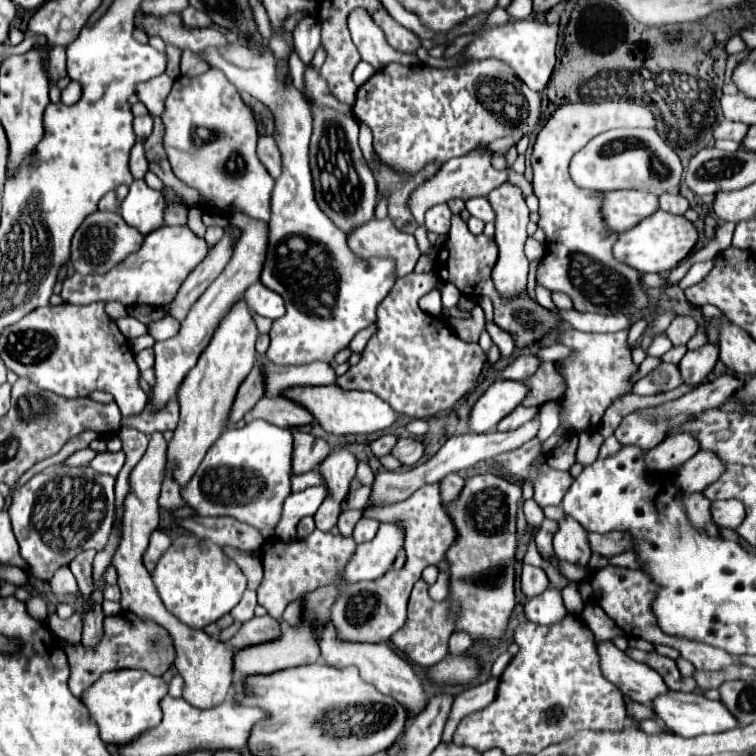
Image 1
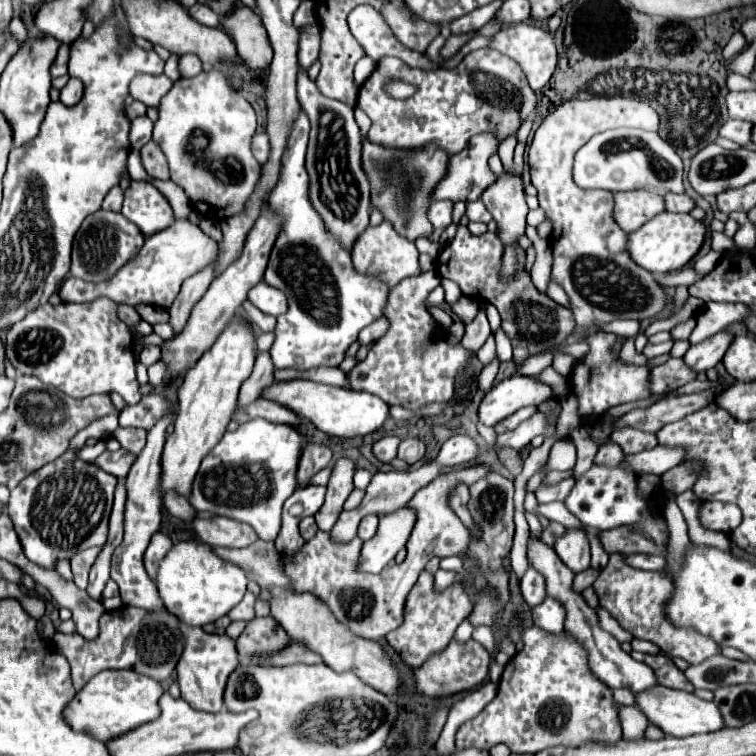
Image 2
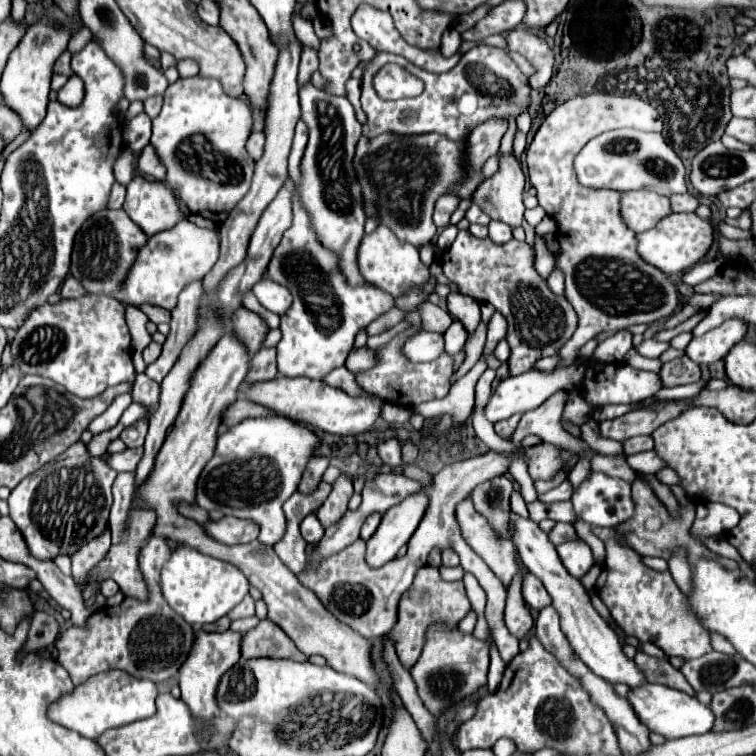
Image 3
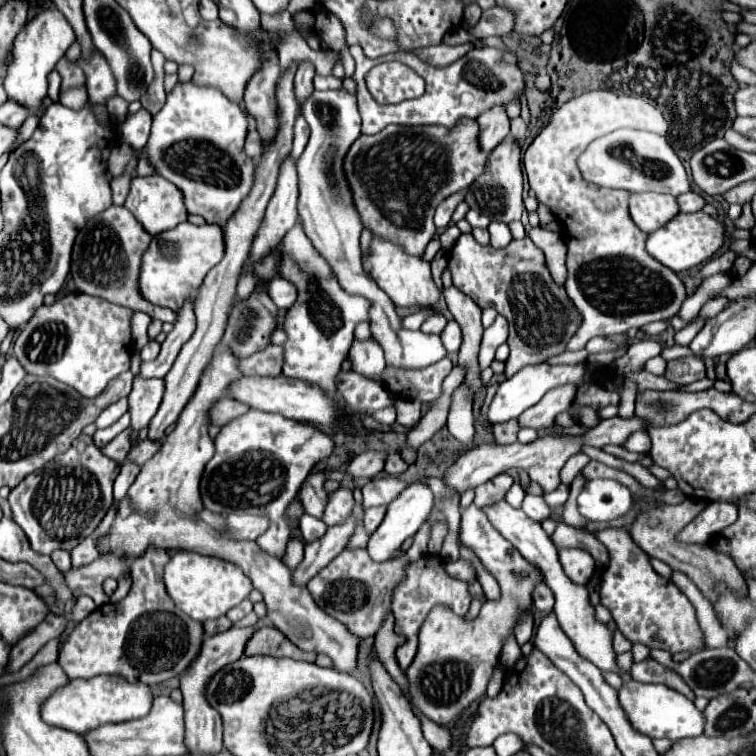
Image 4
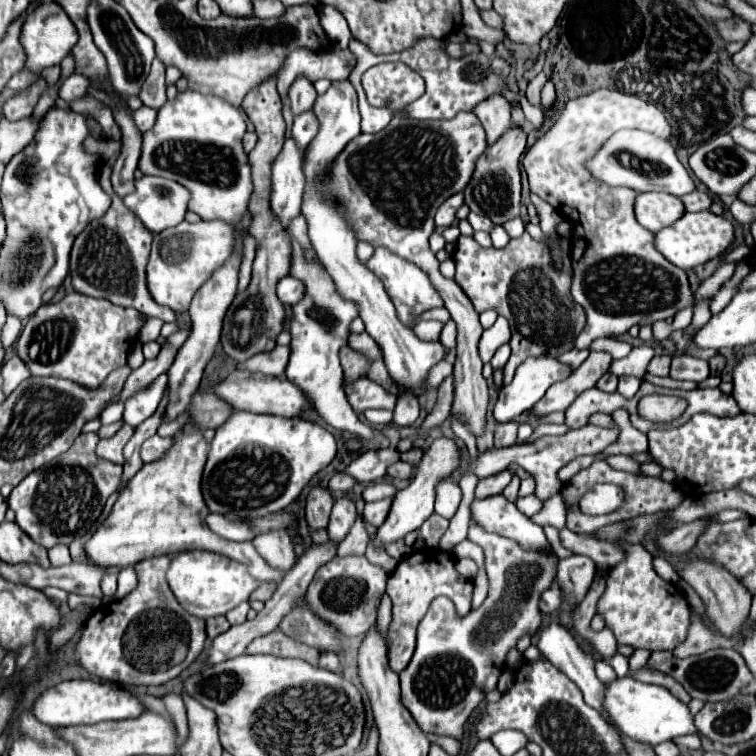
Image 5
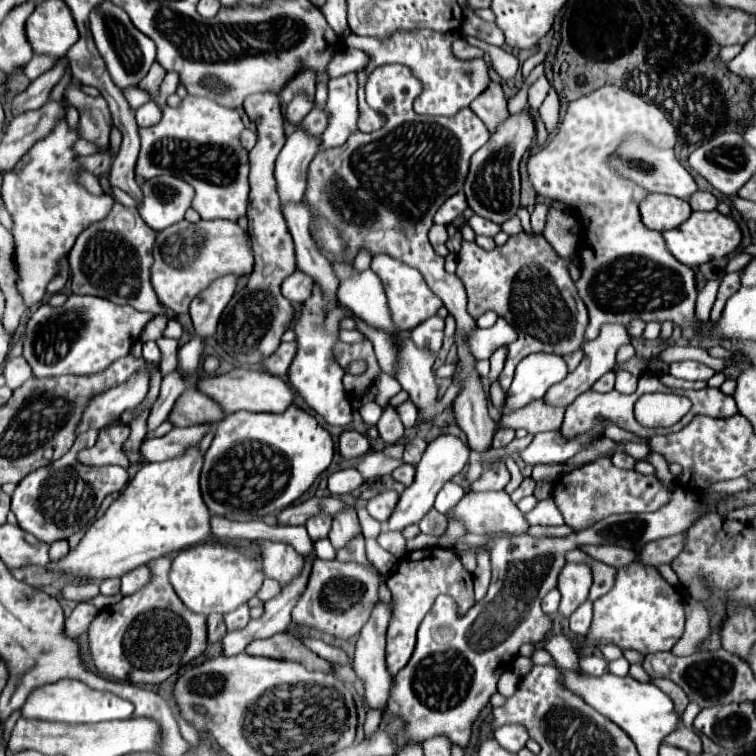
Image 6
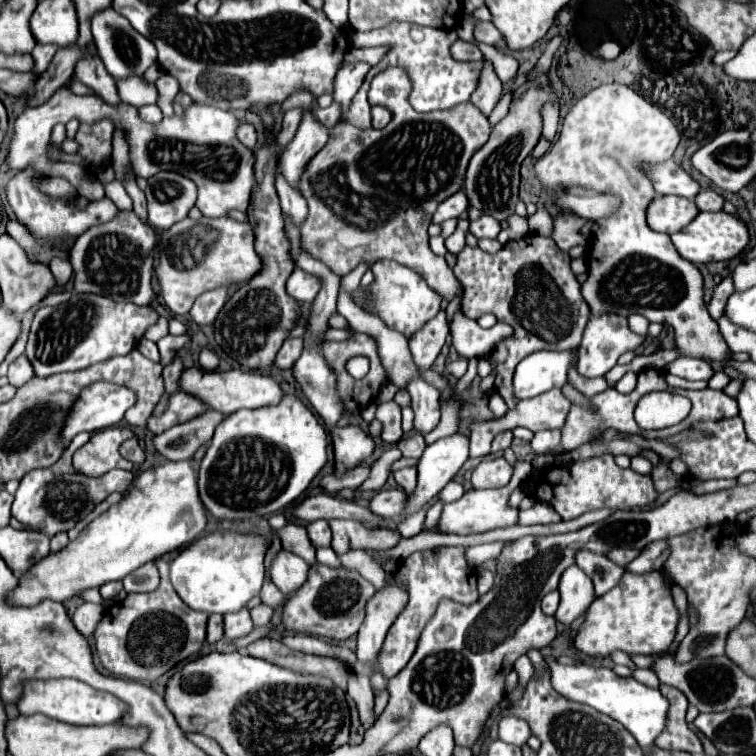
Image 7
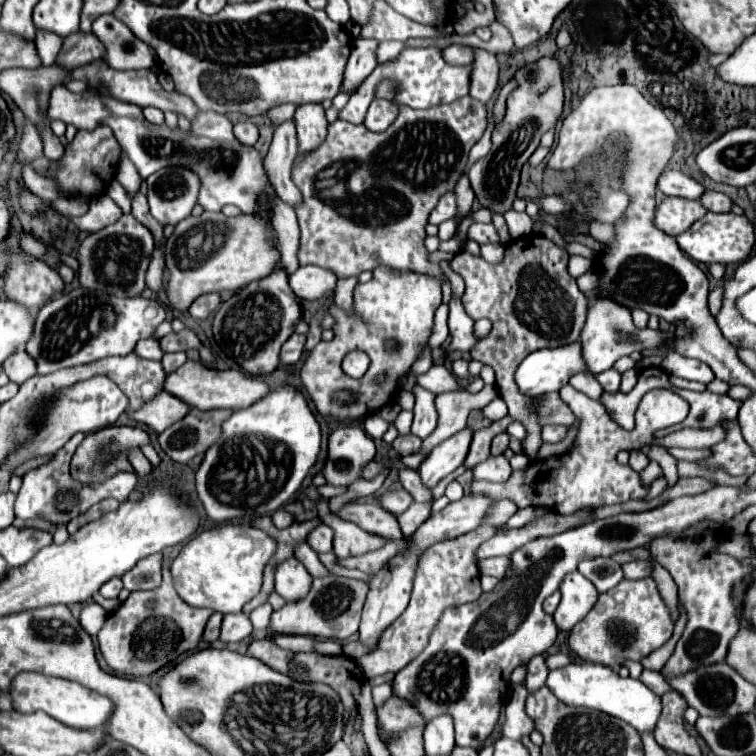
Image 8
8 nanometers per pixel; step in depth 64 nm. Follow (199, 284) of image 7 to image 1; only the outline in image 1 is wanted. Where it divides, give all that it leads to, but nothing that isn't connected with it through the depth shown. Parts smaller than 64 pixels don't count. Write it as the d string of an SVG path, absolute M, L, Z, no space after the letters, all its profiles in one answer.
M188 224L162 226L144 238L144 244L136 254L128 256L124 262L120 262L104 276L80 276L78 272L74 272L70 278L64 280L60 296L64 298L64 302L72 302L72 304L118 300L128 308L140 306L140 304L166 306L174 300L180 284L186 280L192 268L196 268L204 260L208 250L210 250L210 244L204 238L196 236L188 228Z

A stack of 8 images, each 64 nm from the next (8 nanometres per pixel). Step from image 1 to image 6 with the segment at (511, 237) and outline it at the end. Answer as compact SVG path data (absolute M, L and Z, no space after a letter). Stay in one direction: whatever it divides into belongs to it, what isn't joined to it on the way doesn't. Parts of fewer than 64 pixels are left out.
M526 106L518 114L510 114L490 136L490 140L476 152L470 160L470 172L464 184L464 194L468 206L488 220L496 224L504 224L512 218L520 206L520 174L518 166L522 156L528 152L532 140L536 136L536 126L530 116L530 106Z

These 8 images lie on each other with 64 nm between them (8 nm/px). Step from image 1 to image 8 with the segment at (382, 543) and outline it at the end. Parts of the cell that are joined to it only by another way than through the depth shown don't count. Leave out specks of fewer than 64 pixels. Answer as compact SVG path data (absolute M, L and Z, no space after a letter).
M464 428L464 430L456 432L452 438L438 444L426 456L426 460L420 464L418 472L428 488L434 488L444 476L454 472L464 462L468 448L470 448L470 440L472 440L472 430Z

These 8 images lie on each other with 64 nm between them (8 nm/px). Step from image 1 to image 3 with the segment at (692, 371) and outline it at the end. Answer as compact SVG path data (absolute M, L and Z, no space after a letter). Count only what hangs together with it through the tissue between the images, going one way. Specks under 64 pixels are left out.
M728 318L718 328L694 338L686 354L698 364L712 364L724 358L736 344L740 344L748 334L748 324L742 318Z

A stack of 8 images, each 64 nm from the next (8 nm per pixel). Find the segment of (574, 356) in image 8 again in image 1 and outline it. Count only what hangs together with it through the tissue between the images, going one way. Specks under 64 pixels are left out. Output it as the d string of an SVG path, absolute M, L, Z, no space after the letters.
M496 380L478 398L470 414L472 432L492 432L496 424L508 416L528 396L528 386L522 380Z

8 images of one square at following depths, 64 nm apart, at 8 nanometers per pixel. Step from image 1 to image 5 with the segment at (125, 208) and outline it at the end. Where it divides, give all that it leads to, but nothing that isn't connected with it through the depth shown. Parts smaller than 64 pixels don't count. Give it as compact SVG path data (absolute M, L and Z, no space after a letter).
M142 176L136 180L136 192L122 200L150 232L158 234L160 230L172 228L184 220L190 192L174 180Z

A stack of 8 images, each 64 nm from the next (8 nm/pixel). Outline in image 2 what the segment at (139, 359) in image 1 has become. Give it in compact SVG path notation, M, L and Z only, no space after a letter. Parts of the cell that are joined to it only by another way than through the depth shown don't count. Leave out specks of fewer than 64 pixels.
M146 346L142 352L140 352L140 360L150 366L154 364L156 360L160 360L160 346Z

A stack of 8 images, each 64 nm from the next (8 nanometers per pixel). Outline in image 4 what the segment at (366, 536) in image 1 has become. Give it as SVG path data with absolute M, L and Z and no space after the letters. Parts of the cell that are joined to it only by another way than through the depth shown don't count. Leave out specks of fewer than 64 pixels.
M374 506L364 510L364 526L370 534L380 526L380 522L384 520L384 514L386 514L386 506Z

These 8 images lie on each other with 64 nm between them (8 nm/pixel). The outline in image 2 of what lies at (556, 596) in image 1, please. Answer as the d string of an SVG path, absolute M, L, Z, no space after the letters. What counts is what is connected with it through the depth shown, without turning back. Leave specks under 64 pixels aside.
M550 596L534 608L534 624L548 632L548 634L562 634L564 632L564 608L560 608L560 604L556 604L556 600L552 600Z

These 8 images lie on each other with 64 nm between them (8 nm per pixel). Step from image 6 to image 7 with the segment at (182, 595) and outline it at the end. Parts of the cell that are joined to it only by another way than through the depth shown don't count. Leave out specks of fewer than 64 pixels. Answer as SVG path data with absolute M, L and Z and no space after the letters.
M216 530L208 536L196 538L170 564L170 578L178 596L192 610L202 612L238 612L254 598L264 582L264 556L268 538L262 534L240 534L234 530Z

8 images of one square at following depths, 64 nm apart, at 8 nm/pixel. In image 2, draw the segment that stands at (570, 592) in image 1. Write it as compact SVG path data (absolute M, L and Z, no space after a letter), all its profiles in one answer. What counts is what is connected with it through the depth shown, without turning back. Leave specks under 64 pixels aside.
M586 570L586 572L582 572L582 574L576 574L576 578L574 578L574 592L582 592L582 590L586 590L588 586L592 586L592 582L598 578L598 570Z

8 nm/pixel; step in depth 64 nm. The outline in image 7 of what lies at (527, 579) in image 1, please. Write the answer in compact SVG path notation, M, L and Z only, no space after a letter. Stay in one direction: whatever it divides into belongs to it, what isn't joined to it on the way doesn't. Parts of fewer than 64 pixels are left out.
M550 592L550 594L544 596L544 600L542 600L542 610L544 610L546 614L554 614L556 608L558 608L558 600L560 600L560 594L558 594L558 592Z

